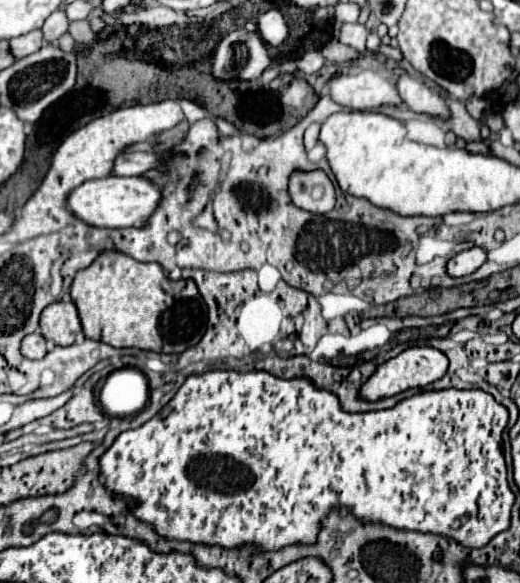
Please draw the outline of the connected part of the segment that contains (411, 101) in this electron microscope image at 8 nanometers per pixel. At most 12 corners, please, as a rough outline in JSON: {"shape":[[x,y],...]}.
{"shape":[[409,74],[397,76],[403,104],[449,120],[443,96]]}

